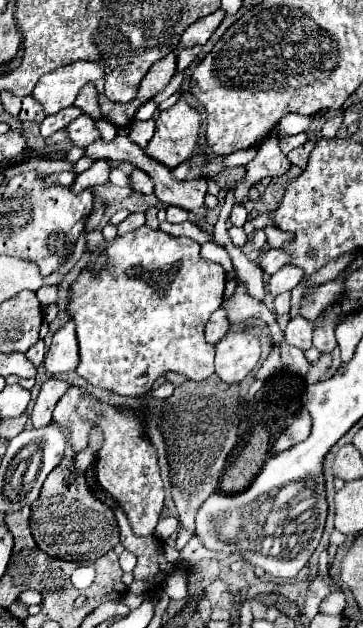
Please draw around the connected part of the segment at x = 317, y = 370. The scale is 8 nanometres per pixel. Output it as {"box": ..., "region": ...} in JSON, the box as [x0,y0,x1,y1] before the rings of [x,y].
{"box":[306,354,332,384],"region":[[[320,354],[320,358],[310,364],[310,372],[306,374],[306,382],[316,384],[322,378],[322,374],[330,368],[330,364],[332,364],[332,354]]]}

